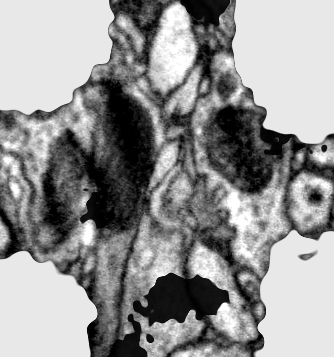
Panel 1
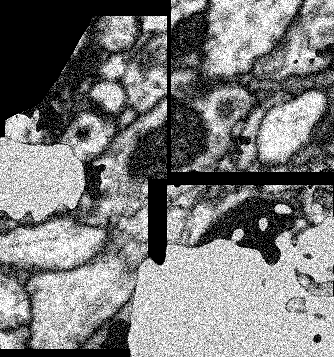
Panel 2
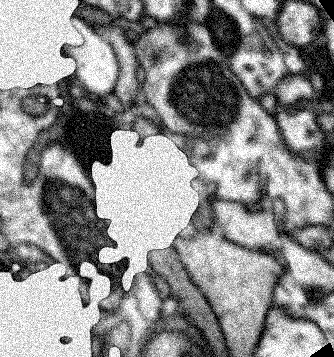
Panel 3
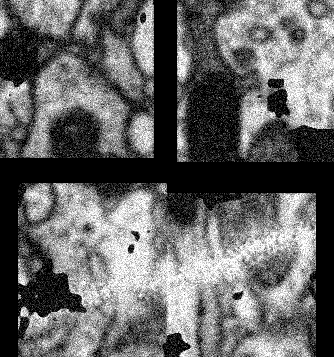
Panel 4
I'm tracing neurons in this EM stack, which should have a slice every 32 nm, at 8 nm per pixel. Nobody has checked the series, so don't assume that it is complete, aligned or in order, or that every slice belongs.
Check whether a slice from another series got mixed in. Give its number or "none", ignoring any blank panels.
none

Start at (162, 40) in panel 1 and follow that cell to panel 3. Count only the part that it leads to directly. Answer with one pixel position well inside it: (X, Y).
(92, 62)

